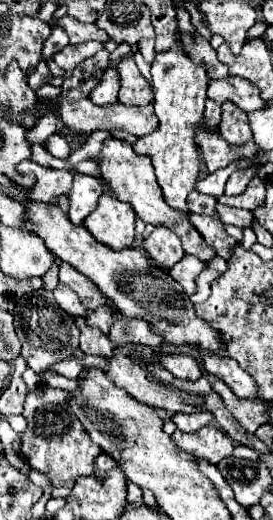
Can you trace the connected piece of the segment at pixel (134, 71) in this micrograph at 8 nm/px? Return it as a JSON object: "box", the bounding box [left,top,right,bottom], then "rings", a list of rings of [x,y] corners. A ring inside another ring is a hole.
{"box":[116,57,154,105],"rings":[[[132,57],[120,59],[116,65],[120,75],[120,95],[118,101],[124,105],[148,105],[154,101],[152,85],[142,77]]]}

